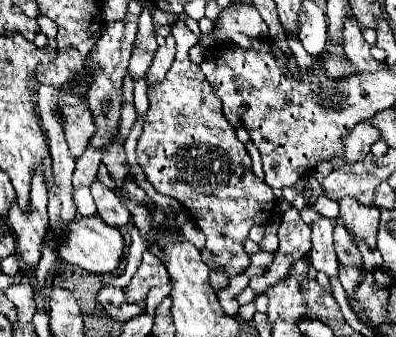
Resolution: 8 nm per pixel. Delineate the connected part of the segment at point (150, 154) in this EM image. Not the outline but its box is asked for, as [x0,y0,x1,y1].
[137,20,275,276]

